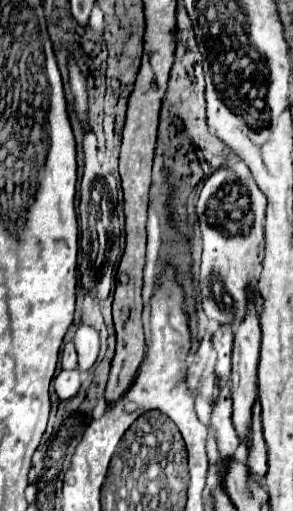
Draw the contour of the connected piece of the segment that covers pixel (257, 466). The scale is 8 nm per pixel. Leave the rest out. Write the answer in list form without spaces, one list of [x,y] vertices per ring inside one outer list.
[[[255,404],[253,410],[253,424],[251,424],[251,450],[249,450],[249,472],[251,474],[265,474],[267,472],[267,450],[265,450],[265,442],[263,442],[263,434],[261,434],[261,422],[259,422],[259,414],[261,414],[261,406]]]

